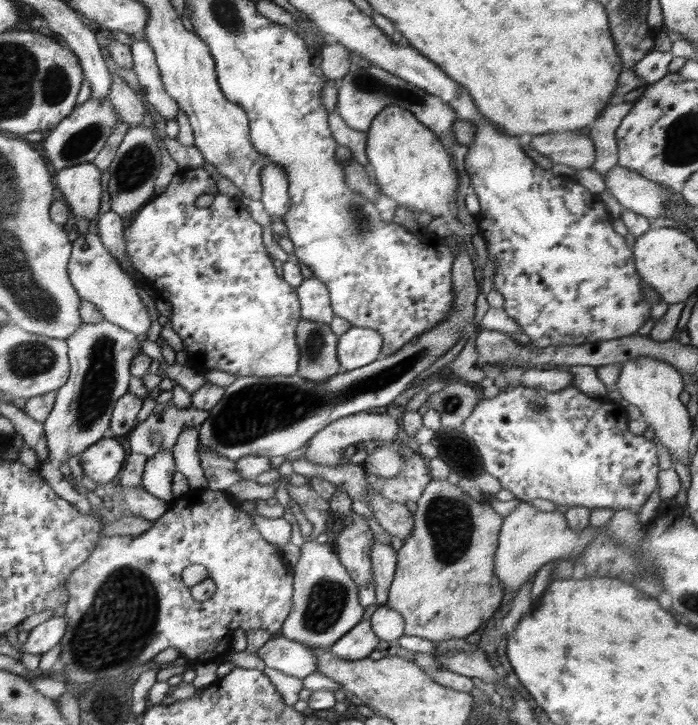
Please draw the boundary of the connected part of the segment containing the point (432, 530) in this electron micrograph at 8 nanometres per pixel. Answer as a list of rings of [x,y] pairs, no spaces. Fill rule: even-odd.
[[[432,479],[420,494],[416,508],[413,514],[414,531],[396,552],[397,572],[388,590],[385,605],[397,610],[404,617],[403,634],[406,636],[418,636],[430,641],[466,639],[479,626],[490,620],[504,598],[502,583],[494,574],[494,556],[503,519],[490,505],[470,498],[447,479]]]

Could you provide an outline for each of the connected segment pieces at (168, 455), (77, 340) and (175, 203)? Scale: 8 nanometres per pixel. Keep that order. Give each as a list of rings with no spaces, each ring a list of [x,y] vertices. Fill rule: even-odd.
[[[171,450],[163,451],[152,459],[148,459],[142,475],[142,486],[156,498],[172,503],[172,482],[176,473],[173,453]]]
[[[106,320],[97,323],[83,322],[80,329],[76,329],[76,332],[72,333],[72,336],[66,340],[67,346],[70,348],[70,380],[57,391],[52,411],[43,423],[50,462],[56,466],[66,464],[71,457],[84,453],[106,436],[106,432],[110,429],[116,401],[129,392],[130,365],[132,365],[132,359],[141,352],[140,340],[140,336],[136,336],[136,334]]]
[[[204,167],[176,173],[162,194],[134,214],[124,236],[132,266],[146,278],[156,298],[172,305],[173,330],[182,339],[184,351],[198,362],[201,371],[223,370],[236,378],[292,376],[298,372],[296,327],[301,314],[296,288],[277,276],[273,258],[262,242],[262,226],[252,219],[238,198],[217,190]],[[202,194],[214,194],[212,204],[206,208],[193,204]]]

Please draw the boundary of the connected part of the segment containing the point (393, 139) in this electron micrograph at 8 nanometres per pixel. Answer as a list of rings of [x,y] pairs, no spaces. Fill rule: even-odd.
[[[386,106],[384,110],[380,110],[380,114],[376,114],[376,118],[367,130],[365,153],[373,168],[372,176],[378,182],[382,193],[396,200],[397,204],[404,208],[410,208],[418,213],[430,213],[432,219],[428,228],[436,235],[447,237],[448,234],[464,234],[468,226],[458,221],[456,212],[452,214],[450,211],[450,204],[456,202],[456,196],[458,196],[460,178],[457,169],[452,167],[452,163],[450,164],[450,153],[442,147],[438,137],[436,133],[418,121],[410,110],[404,110],[398,106]]]

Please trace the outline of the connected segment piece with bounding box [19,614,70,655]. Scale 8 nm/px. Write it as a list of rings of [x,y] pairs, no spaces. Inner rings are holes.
[[[67,615],[51,617],[48,621],[42,622],[32,628],[28,639],[19,648],[23,654],[42,655],[48,652],[53,646],[56,646],[63,640],[64,633],[67,632]]]

